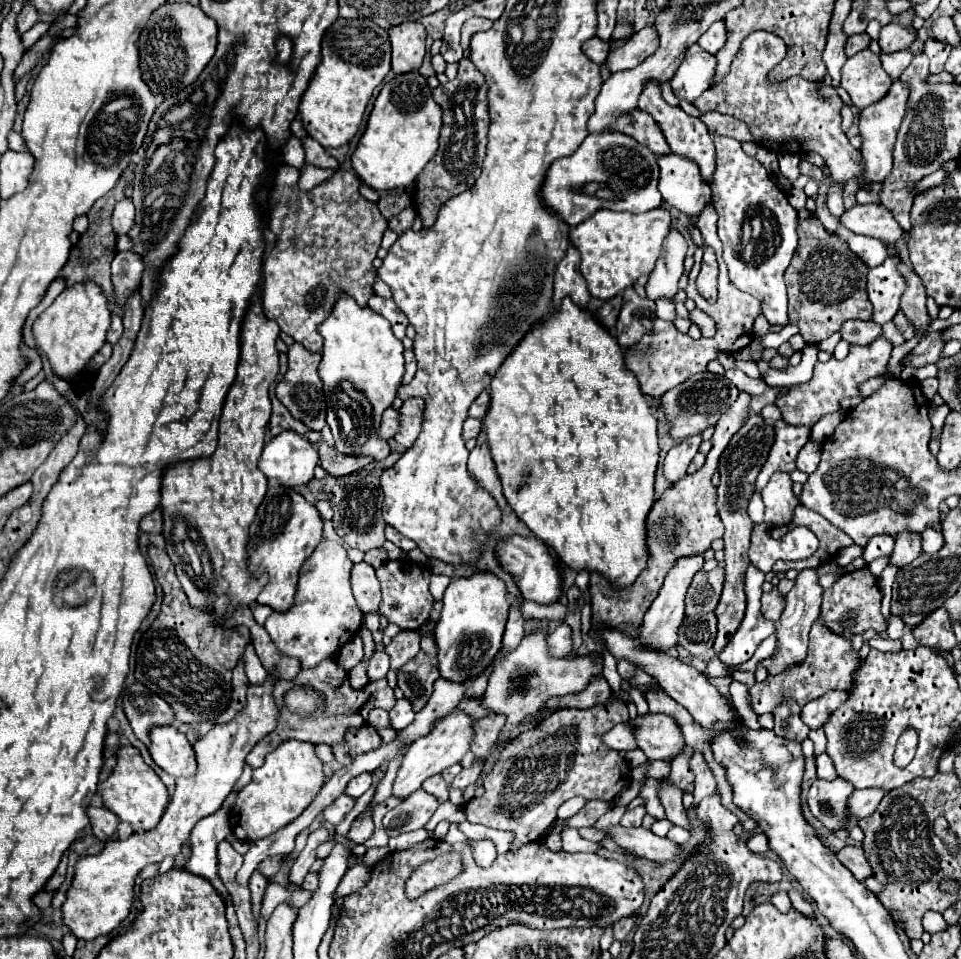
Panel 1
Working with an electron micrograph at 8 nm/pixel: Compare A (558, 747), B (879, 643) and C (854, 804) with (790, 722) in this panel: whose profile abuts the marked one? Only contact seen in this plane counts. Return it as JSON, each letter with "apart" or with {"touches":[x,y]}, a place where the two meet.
{"A":"apart","B":"apart","C":"apart"}

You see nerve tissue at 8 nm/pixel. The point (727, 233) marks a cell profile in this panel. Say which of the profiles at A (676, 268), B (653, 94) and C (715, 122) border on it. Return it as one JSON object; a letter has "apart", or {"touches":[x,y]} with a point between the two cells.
{"A":"apart","B":{"touches":[714,159]},"C":{"touches":[727,136]}}

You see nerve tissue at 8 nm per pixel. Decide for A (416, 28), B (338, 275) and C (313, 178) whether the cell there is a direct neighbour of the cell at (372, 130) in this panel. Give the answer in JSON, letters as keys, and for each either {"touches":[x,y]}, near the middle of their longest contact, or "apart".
{"A":{"touches":[406,72]},"B":{"touches":[358,177]},"C":"apart"}

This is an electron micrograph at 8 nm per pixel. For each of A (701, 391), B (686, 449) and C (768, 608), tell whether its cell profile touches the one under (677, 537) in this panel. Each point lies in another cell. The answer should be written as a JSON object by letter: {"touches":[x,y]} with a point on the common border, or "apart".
{"A":{"touches":[728,408]},"B":{"touches":[679,479]},"C":"apart"}

